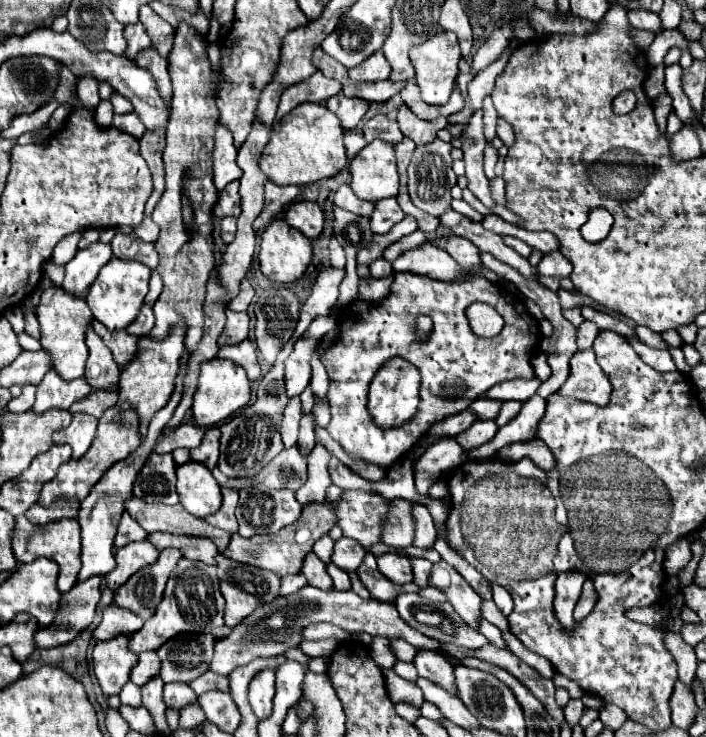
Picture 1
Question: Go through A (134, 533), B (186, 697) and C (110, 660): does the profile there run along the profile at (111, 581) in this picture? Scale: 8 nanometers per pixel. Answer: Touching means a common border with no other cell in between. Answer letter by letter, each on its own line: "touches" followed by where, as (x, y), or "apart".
A: touches (129, 542)
B: apart
C: apart

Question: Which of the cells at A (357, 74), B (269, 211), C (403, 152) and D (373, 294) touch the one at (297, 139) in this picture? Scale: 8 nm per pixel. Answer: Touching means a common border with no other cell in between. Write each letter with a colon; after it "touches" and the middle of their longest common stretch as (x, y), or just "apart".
A: apart
B: touches (285, 185)
C: apart
D: apart

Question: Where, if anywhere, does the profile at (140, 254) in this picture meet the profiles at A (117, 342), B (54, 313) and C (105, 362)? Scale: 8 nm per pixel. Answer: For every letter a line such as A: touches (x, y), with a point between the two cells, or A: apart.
A: apart
B: apart
C: apart

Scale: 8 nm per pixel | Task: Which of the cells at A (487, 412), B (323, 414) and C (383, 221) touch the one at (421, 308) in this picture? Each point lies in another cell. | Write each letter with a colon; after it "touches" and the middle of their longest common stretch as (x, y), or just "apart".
A: touches (474, 400)
B: touches (330, 412)
C: apart

